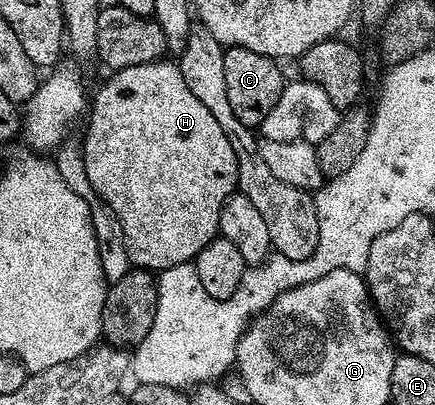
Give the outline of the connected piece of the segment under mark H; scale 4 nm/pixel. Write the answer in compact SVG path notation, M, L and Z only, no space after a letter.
M160 60L149 64L137 64L133 68L116 70L110 75L111 79L96 92L89 106L91 119L87 122L87 135L81 138L81 149L85 160L85 172L89 172L89 184L93 184L95 197L100 198L120 222L124 233L125 248L128 250L128 260L132 267L140 270L160 272L173 268L174 265L185 264L194 260L219 234L219 217L225 200L236 193L239 184L239 169L237 156L233 152L233 144L229 144L229 136L225 136L225 128L217 124L213 112L189 92L189 84L185 84L185 76L181 76L178 65L174 61Z

